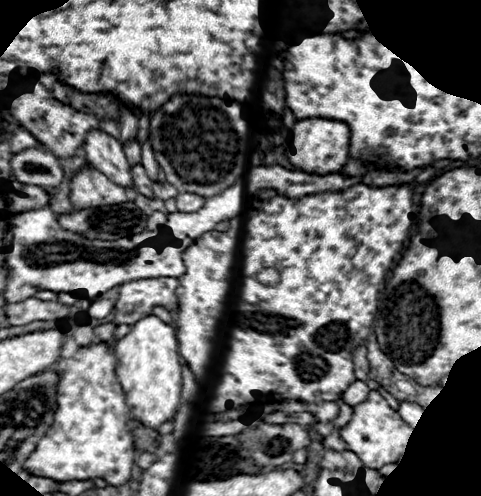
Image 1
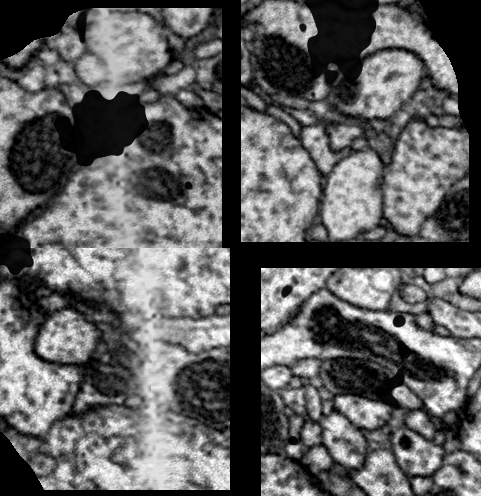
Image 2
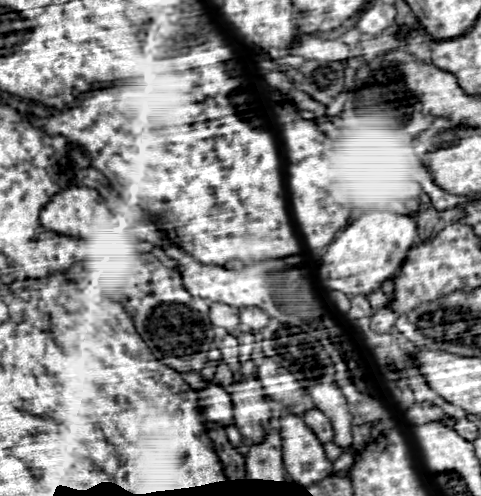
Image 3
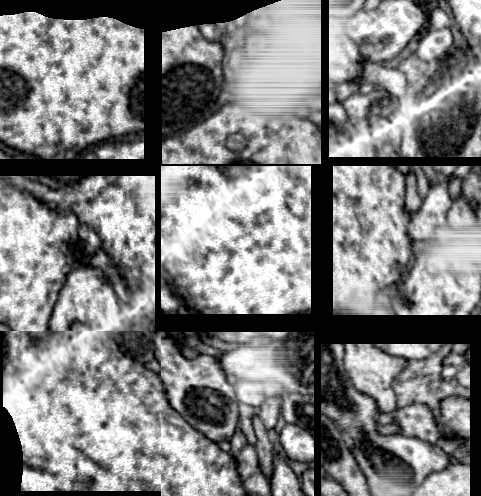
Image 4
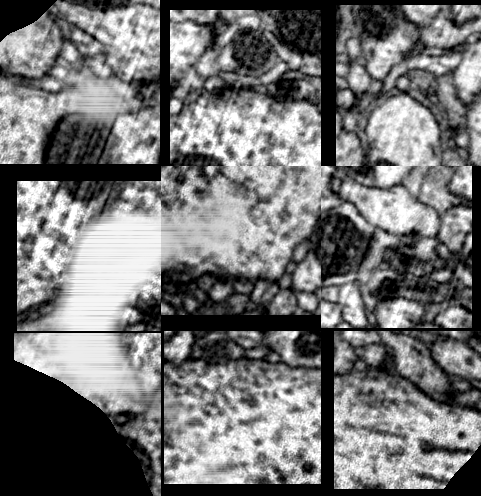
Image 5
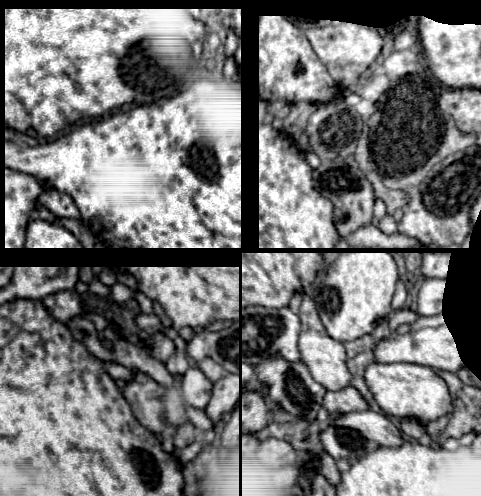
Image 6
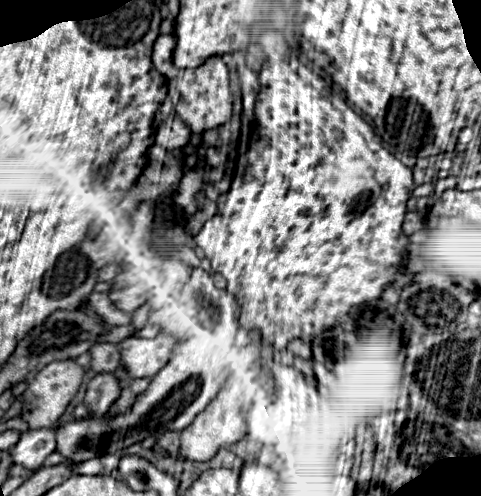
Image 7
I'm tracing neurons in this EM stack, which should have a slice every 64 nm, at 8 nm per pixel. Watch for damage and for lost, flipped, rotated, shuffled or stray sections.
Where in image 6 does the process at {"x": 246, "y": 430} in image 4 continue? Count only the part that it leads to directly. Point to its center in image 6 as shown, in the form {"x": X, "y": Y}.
{"x": 175, "y": 413}

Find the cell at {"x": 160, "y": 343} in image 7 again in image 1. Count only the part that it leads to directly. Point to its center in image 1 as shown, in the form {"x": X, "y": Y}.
{"x": 89, "y": 187}

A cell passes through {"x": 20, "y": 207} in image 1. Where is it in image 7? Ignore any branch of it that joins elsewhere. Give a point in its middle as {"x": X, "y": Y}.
{"x": 102, "y": 391}

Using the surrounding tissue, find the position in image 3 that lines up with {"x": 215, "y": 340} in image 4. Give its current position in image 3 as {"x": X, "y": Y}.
{"x": 193, "y": 258}

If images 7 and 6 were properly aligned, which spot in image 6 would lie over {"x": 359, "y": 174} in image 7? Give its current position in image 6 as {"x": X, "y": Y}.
{"x": 174, "y": 144}

